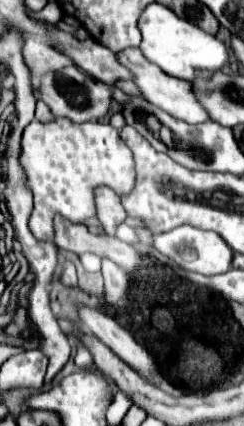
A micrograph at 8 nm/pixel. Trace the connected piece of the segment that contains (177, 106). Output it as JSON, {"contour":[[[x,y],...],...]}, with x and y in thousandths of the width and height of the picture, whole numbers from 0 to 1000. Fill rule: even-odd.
{"contour":[[[529,110],[529,115],[504,115],[504,120],[471,124],[471,134],[480,134],[480,143],[488,143],[504,157],[520,157],[520,162],[537,167],[545,195],[570,204],[578,223],[586,223],[602,237],[619,237],[635,251],[652,251],[652,256],[701,265],[717,279],[750,279],[750,284],[766,284],[766,289],[832,289],[832,284],[857,279],[848,265],[832,265],[832,251],[816,246],[816,237],[799,237],[799,223],[783,218],[783,200],[775,200],[766,190],[750,190],[750,185],[725,185],[725,181],[701,181],[701,176],[668,171],[643,153],[619,153],[619,148],[570,124],[561,110],[545,110],[545,115],[537,115],[537,110]]]}

